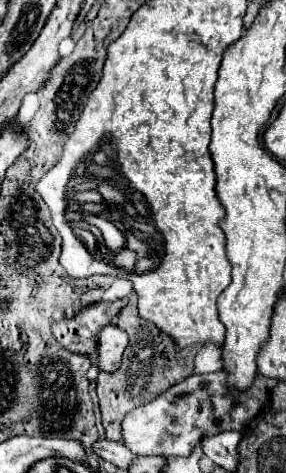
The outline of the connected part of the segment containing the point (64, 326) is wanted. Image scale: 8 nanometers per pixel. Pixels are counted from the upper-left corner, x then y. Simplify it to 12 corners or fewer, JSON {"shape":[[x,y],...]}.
{"shape":[[126,299],[96,303],[58,321],[54,337],[74,353],[96,353],[96,337]]}

